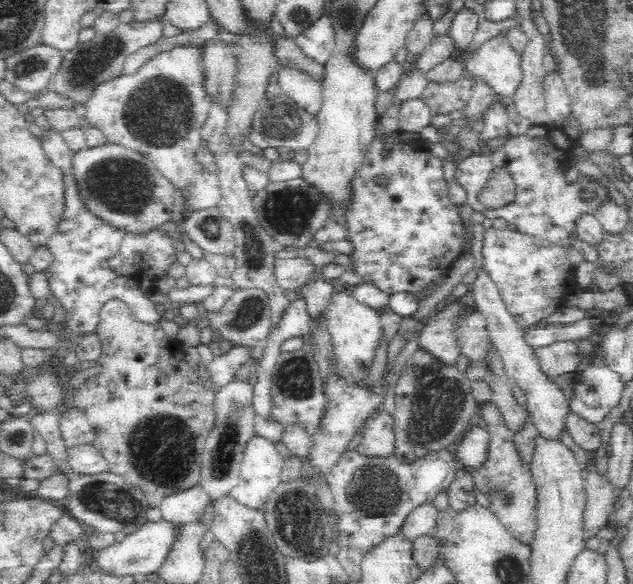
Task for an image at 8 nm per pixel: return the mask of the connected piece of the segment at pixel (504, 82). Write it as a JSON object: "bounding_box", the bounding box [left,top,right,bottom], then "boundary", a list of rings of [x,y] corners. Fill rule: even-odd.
{"bounding_box":[458,36,522,99],"boundary":[[[506,36],[491,37],[480,44],[476,51],[470,51],[468,48],[469,43],[466,49],[458,51],[465,74],[486,83],[493,95],[506,96],[511,99],[522,79],[521,56],[512,51]]]}

